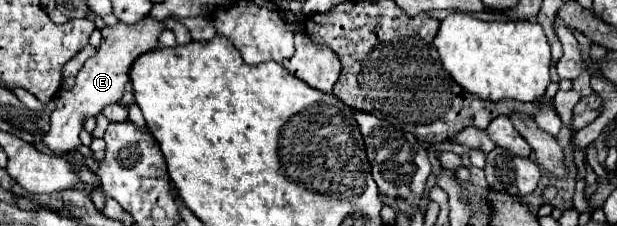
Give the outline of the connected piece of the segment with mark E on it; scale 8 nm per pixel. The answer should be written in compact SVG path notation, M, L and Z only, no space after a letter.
M146 17L146 21L138 21L136 25L124 25L118 23L114 27L104 27L102 29L102 45L98 47L98 53L94 57L90 57L82 71L76 75L76 85L72 91L64 91L60 89L54 95L56 101L56 109L52 113L52 123L50 123L50 131L48 137L44 137L44 143L52 149L52 151L60 151L60 153L68 153L74 151L80 145L80 131L82 125L80 121L84 117L94 117L100 113L100 109L104 109L104 105L110 103L118 103L126 91L126 85L130 81L128 73L132 63L142 55L148 53L152 49L156 49L158 45L158 35L164 29L164 23L158 23L150 17Z

